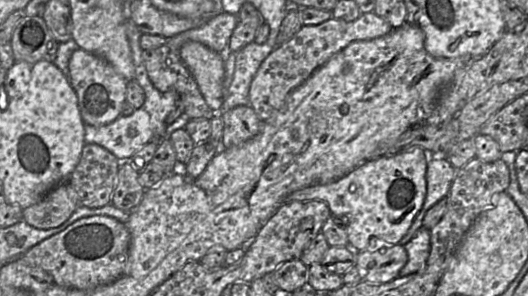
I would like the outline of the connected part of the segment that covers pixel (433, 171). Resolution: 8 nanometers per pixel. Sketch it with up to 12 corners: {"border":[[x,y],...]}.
{"border":[[442,151],[431,152],[423,206],[399,241],[423,227],[427,211],[447,197],[457,169]]}

